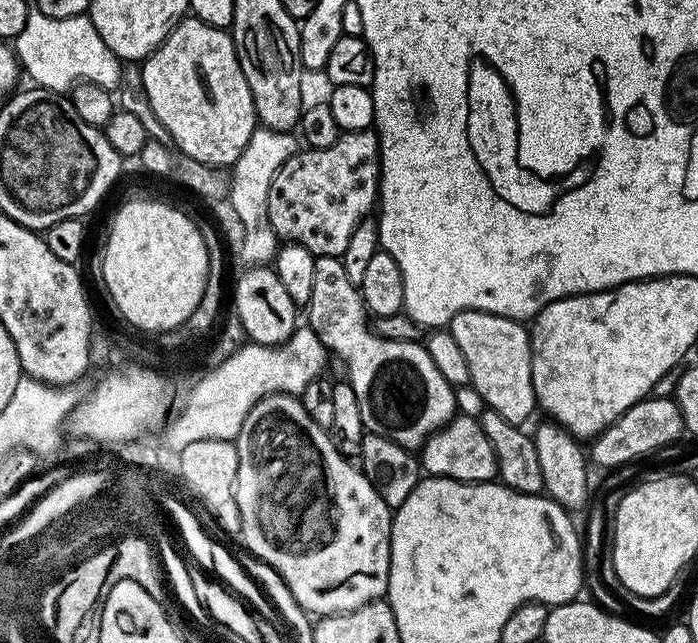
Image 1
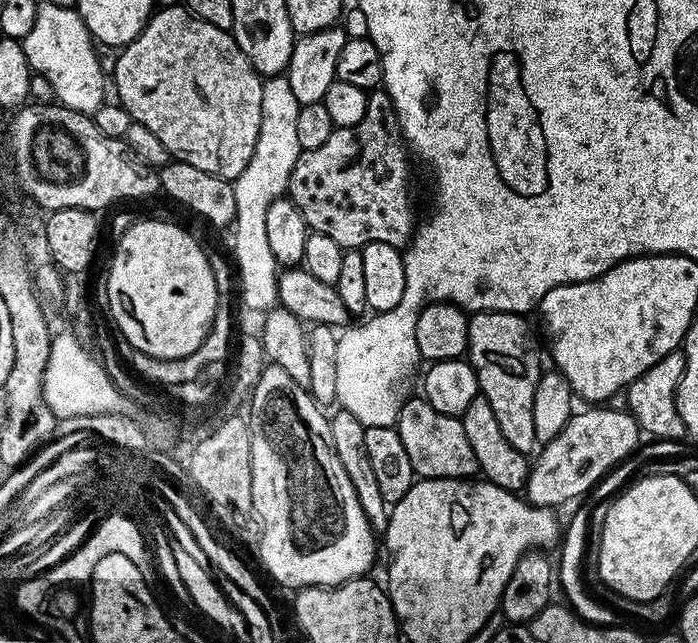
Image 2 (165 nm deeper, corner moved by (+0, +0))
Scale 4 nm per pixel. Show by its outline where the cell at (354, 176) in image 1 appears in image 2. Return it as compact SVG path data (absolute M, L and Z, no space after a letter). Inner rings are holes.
M372 90L368 92L368 113L362 118L360 124L353 128L337 128L330 134L325 144L318 146L318 150L301 152L294 170L290 174L288 183L287 199L292 201L292 205L302 214L302 218L308 223L309 229L318 234L326 234L333 242L338 242L338 246L345 250L359 250L367 246L370 242L386 242L386 246L404 250L412 243L412 233L418 227L418 220L412 217L412 200L408 197L408 156L410 160L410 149L400 130L400 118L396 115L396 109L392 107L392 99L383 90Z

